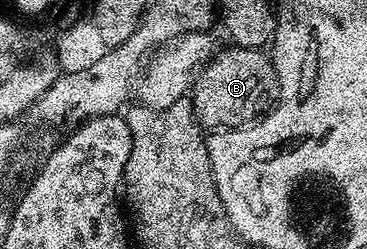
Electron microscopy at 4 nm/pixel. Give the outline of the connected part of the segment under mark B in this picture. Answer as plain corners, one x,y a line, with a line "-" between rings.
220,46
206,64
199,68
189,92
195,122
203,129
248,126
271,110
279,93
275,66
262,50
226,46

